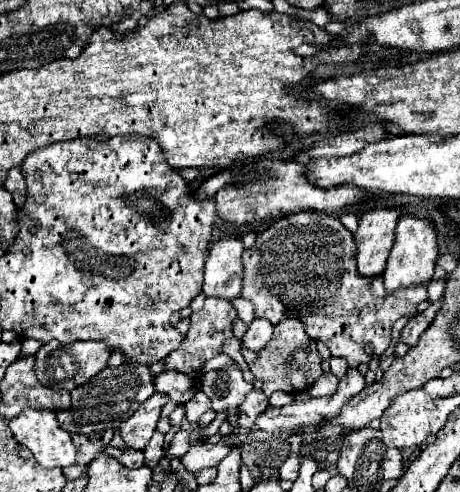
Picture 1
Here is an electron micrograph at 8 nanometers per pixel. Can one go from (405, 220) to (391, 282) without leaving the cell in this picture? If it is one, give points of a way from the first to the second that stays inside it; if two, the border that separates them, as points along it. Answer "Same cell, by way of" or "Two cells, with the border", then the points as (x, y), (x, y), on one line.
Same cell, by way of (404, 271)

